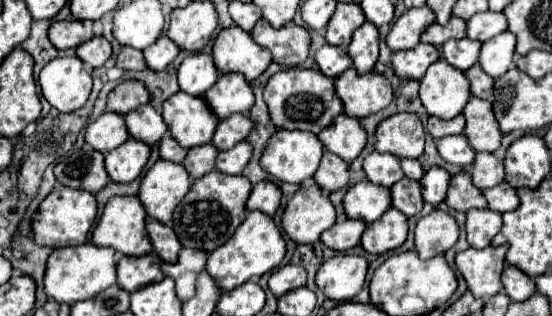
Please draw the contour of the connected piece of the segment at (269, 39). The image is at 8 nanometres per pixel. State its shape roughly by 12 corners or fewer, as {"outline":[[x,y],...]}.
{"outline":[[264,18],[252,38],[272,60],[294,68],[310,52],[310,32],[296,24],[272,28]]}

